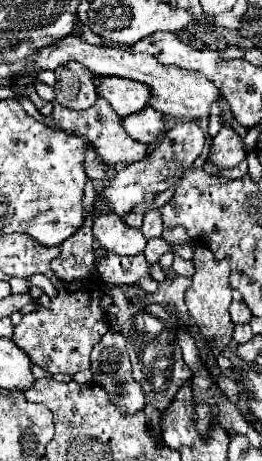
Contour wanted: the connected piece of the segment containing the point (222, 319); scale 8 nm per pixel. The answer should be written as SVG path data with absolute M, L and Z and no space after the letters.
M197 248L195 250L195 274L193 274L193 286L187 290L185 294L185 302L187 302L187 310L189 316L193 318L193 322L199 326L201 334L215 342L219 350L223 350L233 336L233 328L235 324L229 318L229 304L231 304L231 286L229 286L229 262L227 258L219 260L211 254L211 250L207 248Z

